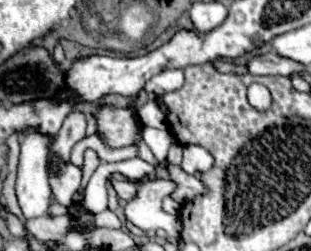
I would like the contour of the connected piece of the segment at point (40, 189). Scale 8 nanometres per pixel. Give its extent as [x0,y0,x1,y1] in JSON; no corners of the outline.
[16,127,52,219]

